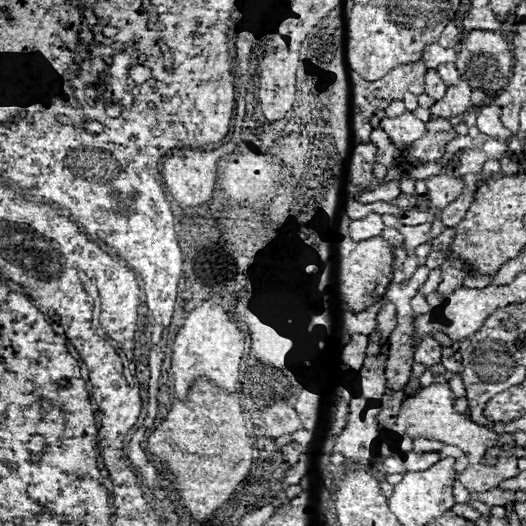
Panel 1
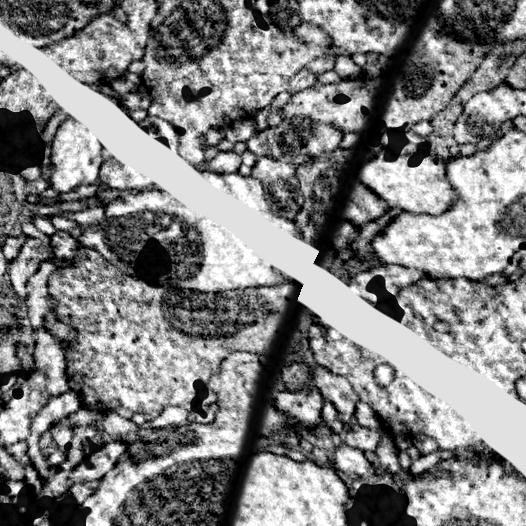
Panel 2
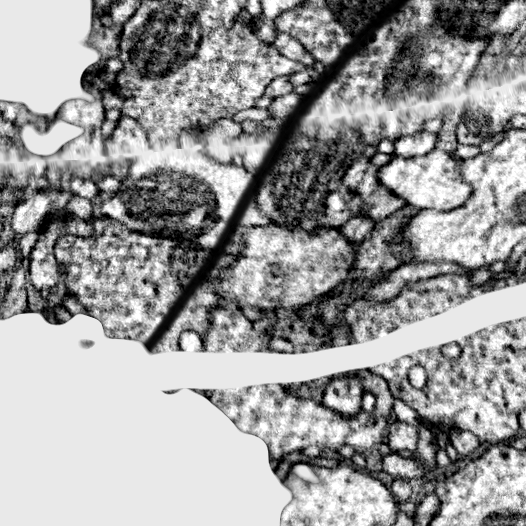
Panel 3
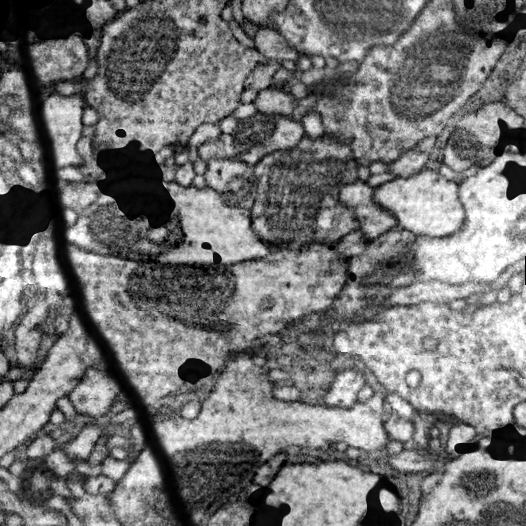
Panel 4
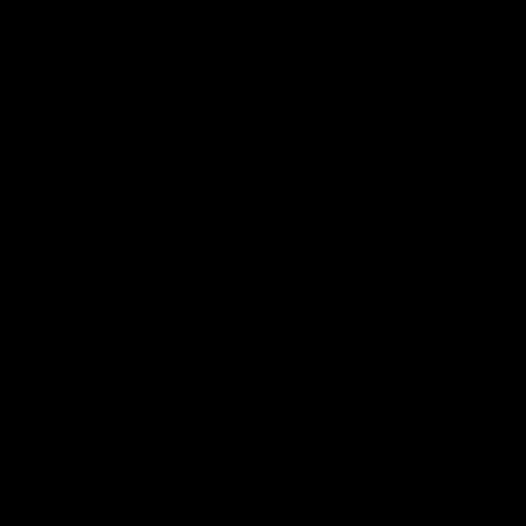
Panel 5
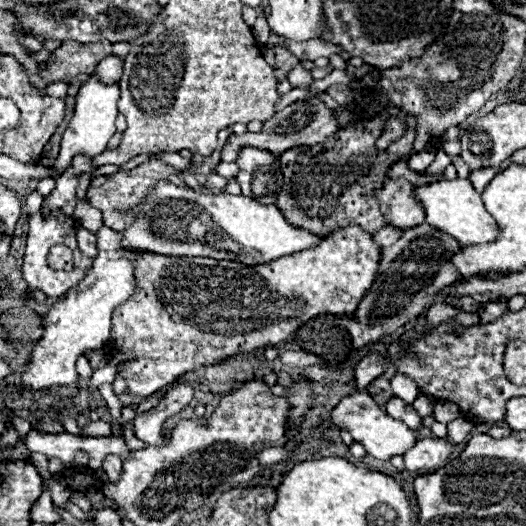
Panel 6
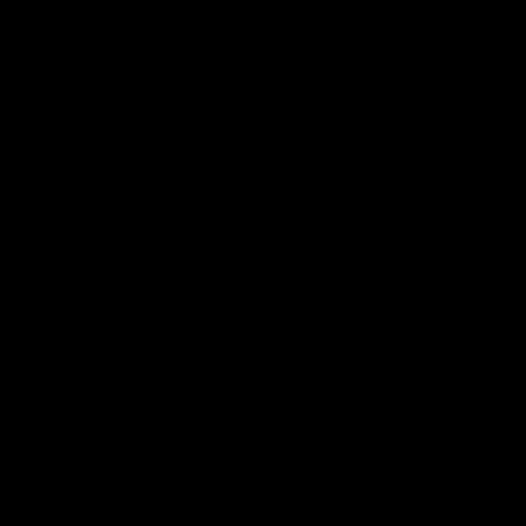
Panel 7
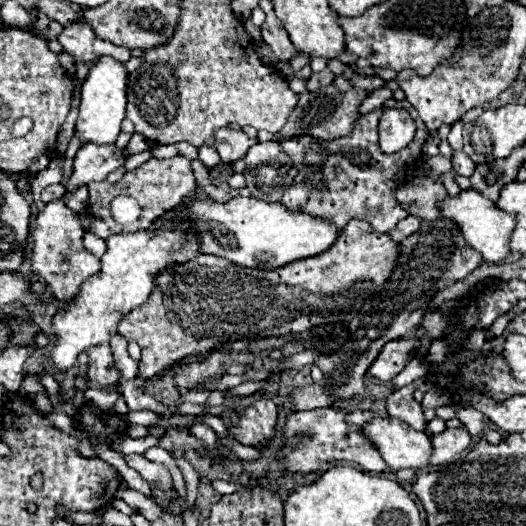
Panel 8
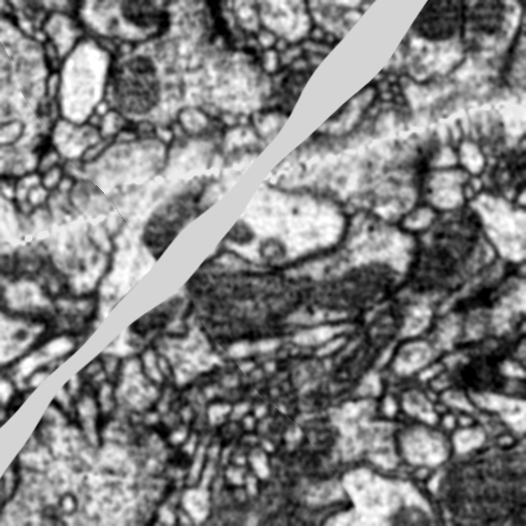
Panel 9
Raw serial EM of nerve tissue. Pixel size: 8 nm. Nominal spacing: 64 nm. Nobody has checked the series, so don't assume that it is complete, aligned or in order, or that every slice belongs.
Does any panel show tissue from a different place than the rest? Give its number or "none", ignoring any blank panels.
1

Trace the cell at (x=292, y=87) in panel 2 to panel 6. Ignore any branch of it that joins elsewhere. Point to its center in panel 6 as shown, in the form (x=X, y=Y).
(x=286, y=61)

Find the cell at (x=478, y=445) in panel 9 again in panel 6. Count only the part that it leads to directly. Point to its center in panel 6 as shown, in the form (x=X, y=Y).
(x=428, y=453)

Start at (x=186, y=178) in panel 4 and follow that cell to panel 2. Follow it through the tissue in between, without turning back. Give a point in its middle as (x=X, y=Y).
(x=226, y=163)

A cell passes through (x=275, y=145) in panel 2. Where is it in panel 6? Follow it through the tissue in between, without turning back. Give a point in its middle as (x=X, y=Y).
(x=303, y=123)

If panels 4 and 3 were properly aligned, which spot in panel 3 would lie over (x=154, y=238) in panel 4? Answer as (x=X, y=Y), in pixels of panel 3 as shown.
(x=194, y=215)

